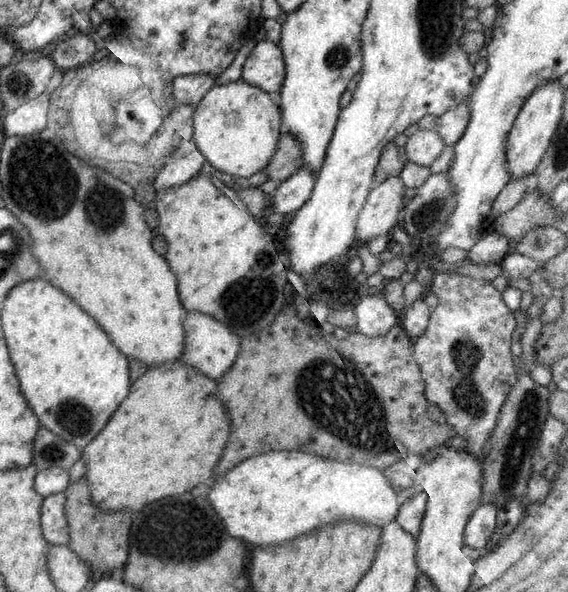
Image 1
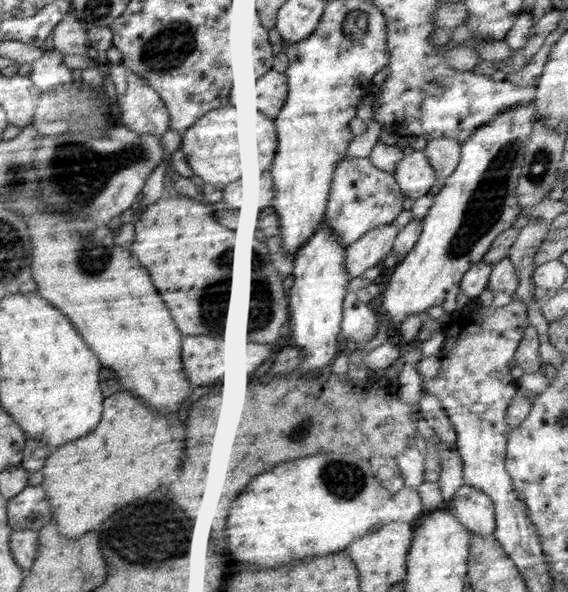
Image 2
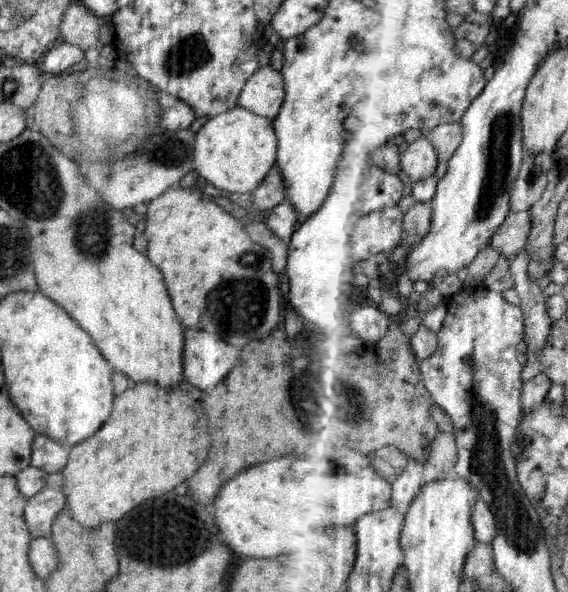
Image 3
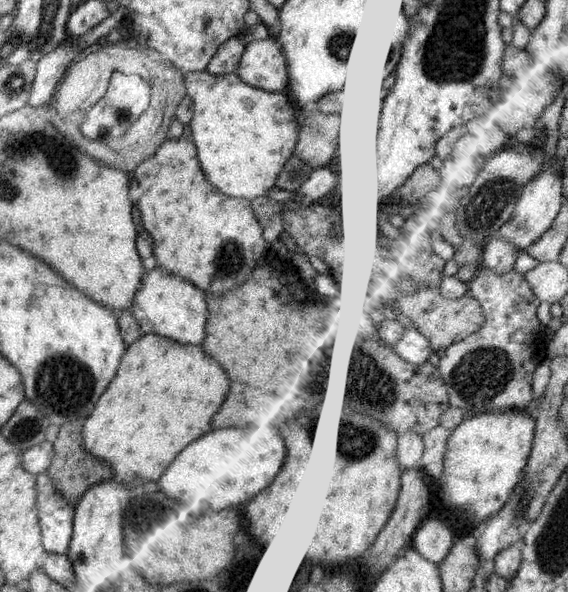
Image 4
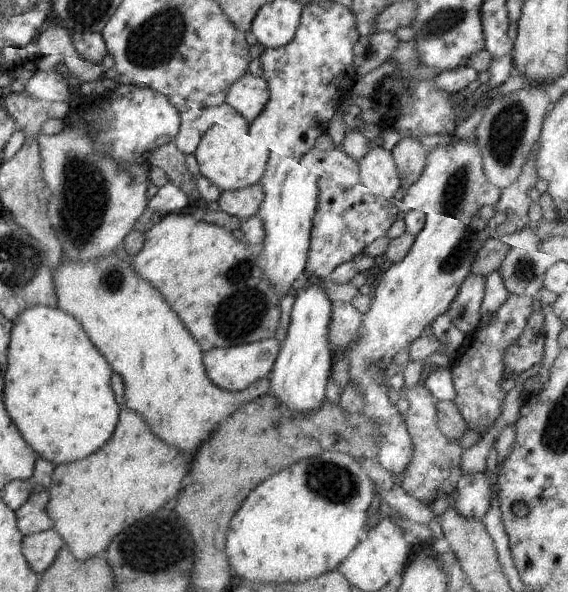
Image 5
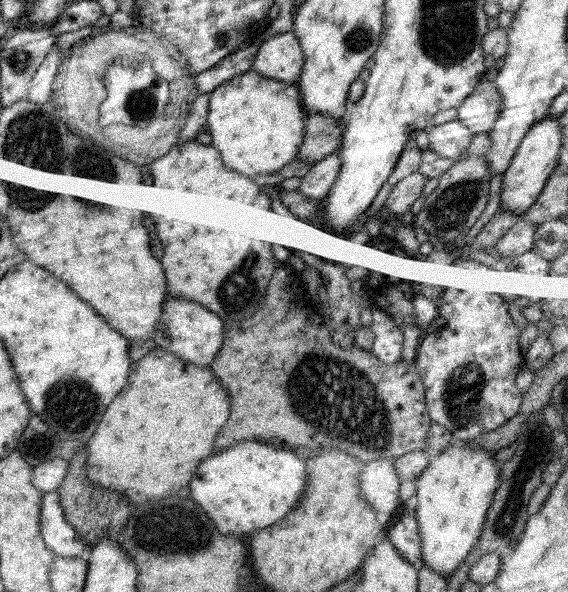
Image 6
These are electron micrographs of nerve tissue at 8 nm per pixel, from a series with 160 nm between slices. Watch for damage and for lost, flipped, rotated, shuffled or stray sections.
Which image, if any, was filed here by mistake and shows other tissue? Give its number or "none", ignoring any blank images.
none

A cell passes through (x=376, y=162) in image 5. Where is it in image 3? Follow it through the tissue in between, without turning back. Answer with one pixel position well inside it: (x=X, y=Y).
(x=419, y=161)

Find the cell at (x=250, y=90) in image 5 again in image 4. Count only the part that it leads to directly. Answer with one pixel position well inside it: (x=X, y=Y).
(x=263, y=66)

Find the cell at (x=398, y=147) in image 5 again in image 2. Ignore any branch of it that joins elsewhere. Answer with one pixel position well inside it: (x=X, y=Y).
(x=443, y=153)

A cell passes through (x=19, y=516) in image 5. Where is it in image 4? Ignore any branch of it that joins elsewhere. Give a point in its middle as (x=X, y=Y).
(x=55, y=516)

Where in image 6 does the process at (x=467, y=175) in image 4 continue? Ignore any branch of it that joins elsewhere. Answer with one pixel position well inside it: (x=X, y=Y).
(x=408, y=190)

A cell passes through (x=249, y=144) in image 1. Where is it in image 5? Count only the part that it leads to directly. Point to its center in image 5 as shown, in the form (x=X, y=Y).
(x=233, y=153)

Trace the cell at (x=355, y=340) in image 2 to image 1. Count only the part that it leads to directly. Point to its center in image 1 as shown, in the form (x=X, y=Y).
(x=374, y=318)

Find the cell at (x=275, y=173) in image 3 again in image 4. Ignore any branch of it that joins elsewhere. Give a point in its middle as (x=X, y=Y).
(x=319, y=134)

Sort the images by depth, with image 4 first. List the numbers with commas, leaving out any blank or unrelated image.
4, 6, 1, 3, 2, 5

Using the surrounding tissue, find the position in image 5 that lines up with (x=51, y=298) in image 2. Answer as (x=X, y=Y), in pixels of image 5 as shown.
(x=68, y=302)

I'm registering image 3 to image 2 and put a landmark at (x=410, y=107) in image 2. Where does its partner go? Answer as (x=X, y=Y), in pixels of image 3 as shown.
(x=399, y=99)

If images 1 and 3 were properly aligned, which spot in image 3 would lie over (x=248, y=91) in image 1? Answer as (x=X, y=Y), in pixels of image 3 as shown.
(x=255, y=108)

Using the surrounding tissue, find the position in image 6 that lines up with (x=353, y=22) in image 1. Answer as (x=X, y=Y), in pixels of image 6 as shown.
(x=364, y=15)

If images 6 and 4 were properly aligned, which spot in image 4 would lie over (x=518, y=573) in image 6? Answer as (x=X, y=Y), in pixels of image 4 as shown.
(x=537, y=554)

